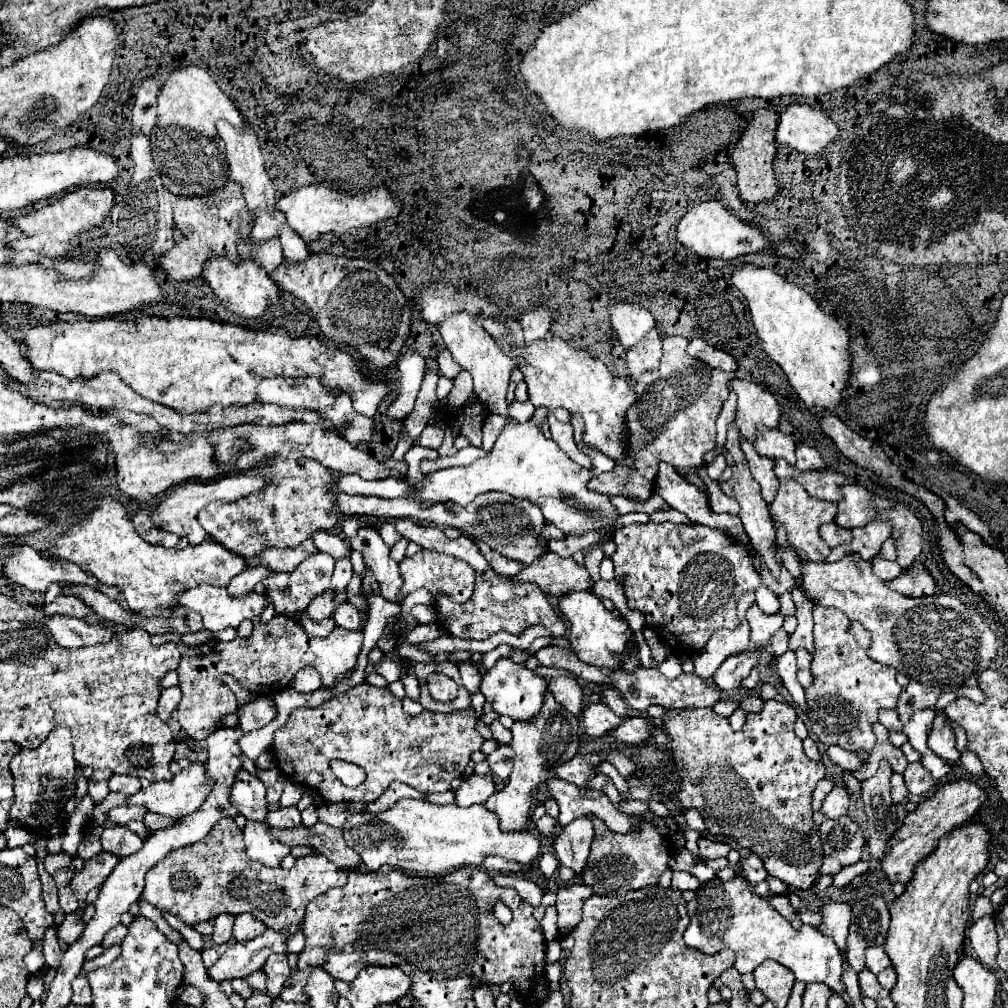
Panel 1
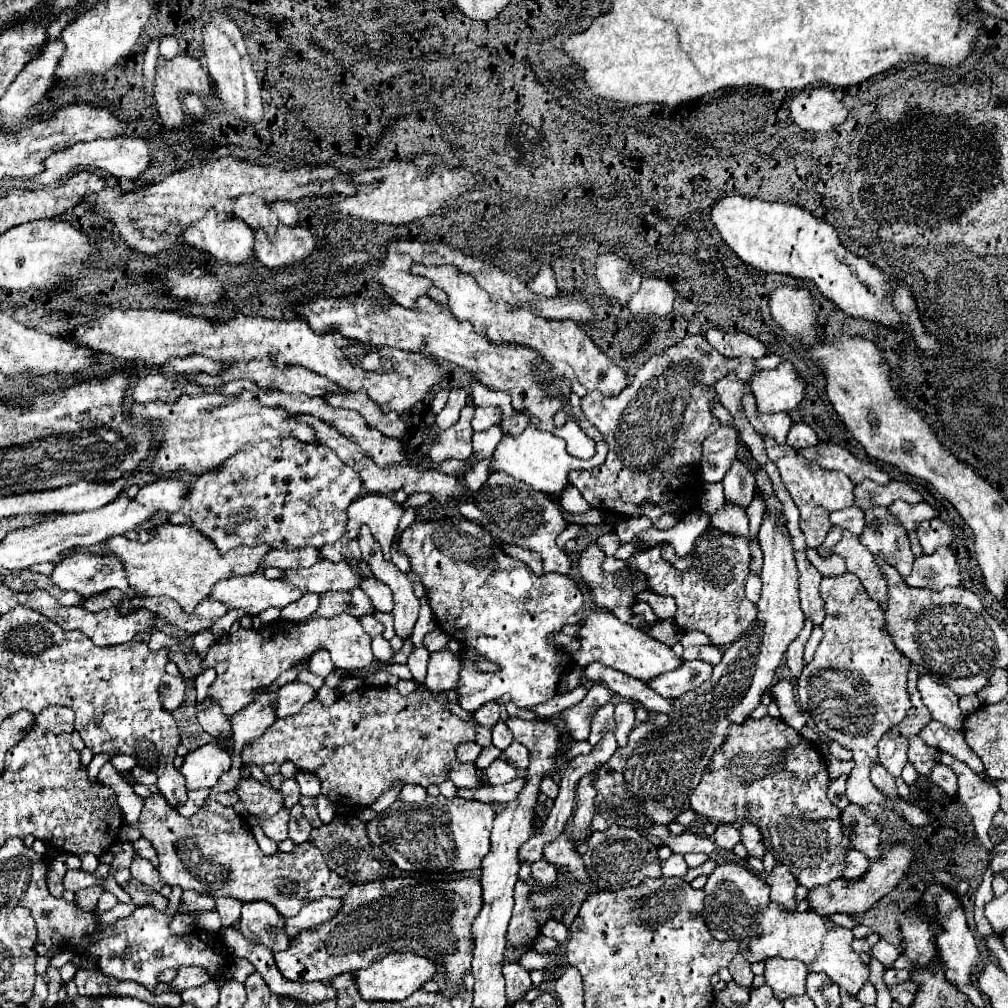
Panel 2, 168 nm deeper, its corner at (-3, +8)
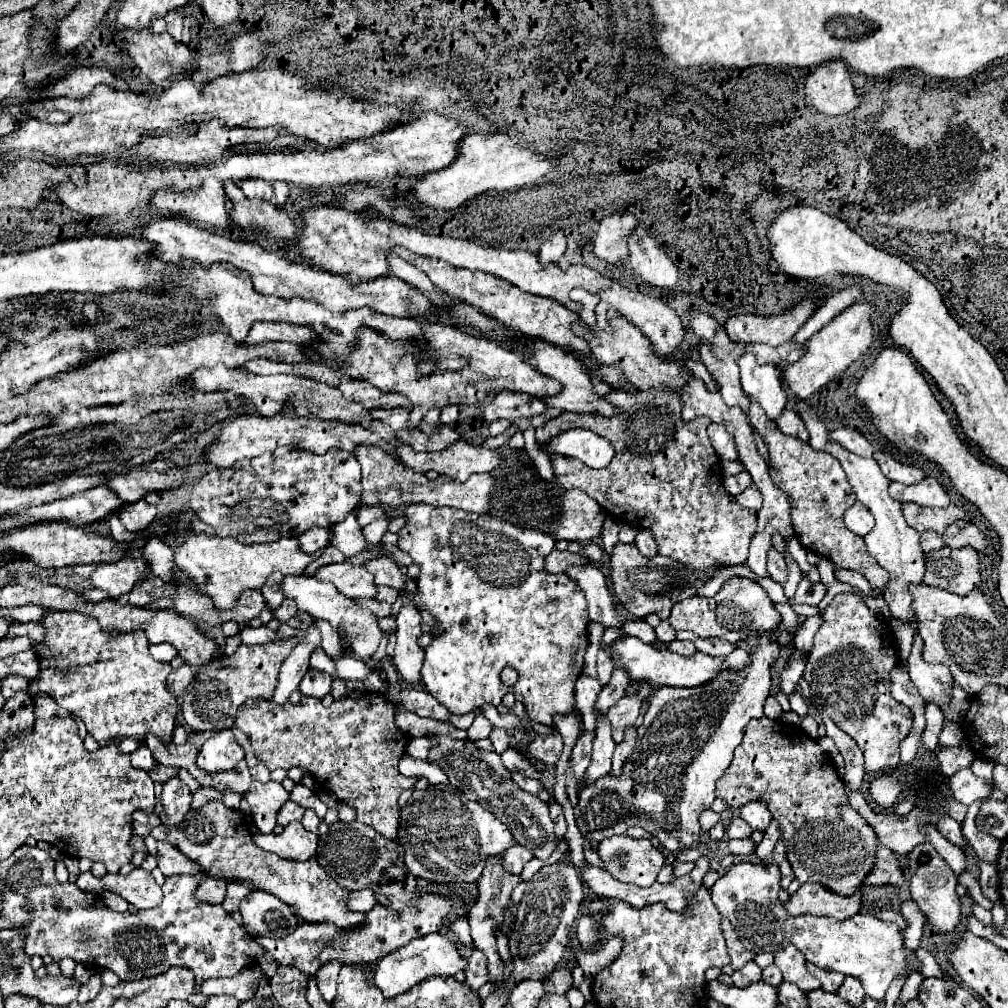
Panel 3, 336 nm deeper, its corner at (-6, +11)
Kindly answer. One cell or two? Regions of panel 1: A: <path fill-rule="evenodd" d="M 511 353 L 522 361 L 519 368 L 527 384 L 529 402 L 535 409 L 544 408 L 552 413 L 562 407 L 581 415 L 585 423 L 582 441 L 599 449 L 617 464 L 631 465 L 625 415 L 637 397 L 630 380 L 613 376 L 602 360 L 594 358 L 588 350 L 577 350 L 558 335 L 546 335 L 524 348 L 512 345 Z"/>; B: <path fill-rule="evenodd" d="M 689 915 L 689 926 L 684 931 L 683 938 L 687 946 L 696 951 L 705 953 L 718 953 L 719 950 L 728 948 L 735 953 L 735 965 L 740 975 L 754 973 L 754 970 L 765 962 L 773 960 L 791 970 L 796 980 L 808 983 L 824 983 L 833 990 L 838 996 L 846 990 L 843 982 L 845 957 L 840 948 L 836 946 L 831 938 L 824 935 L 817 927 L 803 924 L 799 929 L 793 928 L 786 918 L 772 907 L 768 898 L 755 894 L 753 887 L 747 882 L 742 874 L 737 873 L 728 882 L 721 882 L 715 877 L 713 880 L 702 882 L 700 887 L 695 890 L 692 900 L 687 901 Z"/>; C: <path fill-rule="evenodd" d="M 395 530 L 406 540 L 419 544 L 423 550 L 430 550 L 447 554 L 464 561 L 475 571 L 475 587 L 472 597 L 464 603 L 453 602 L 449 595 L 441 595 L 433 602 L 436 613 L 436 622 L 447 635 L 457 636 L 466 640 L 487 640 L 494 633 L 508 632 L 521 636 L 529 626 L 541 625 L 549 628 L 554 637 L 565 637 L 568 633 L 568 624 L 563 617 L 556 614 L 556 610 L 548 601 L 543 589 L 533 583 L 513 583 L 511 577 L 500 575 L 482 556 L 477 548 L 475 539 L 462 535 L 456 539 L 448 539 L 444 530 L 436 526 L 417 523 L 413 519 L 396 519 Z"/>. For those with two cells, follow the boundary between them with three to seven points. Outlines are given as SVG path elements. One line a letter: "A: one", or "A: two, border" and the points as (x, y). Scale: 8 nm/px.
A: one
B: one
C: one

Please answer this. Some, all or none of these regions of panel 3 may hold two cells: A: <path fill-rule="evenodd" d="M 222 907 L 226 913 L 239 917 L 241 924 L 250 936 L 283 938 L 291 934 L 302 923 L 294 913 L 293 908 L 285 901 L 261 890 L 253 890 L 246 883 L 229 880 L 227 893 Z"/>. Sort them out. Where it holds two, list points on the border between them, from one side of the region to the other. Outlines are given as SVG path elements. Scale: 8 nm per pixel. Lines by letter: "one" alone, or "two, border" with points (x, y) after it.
A: two, border (252, 889), (240, 901), (238, 915)

